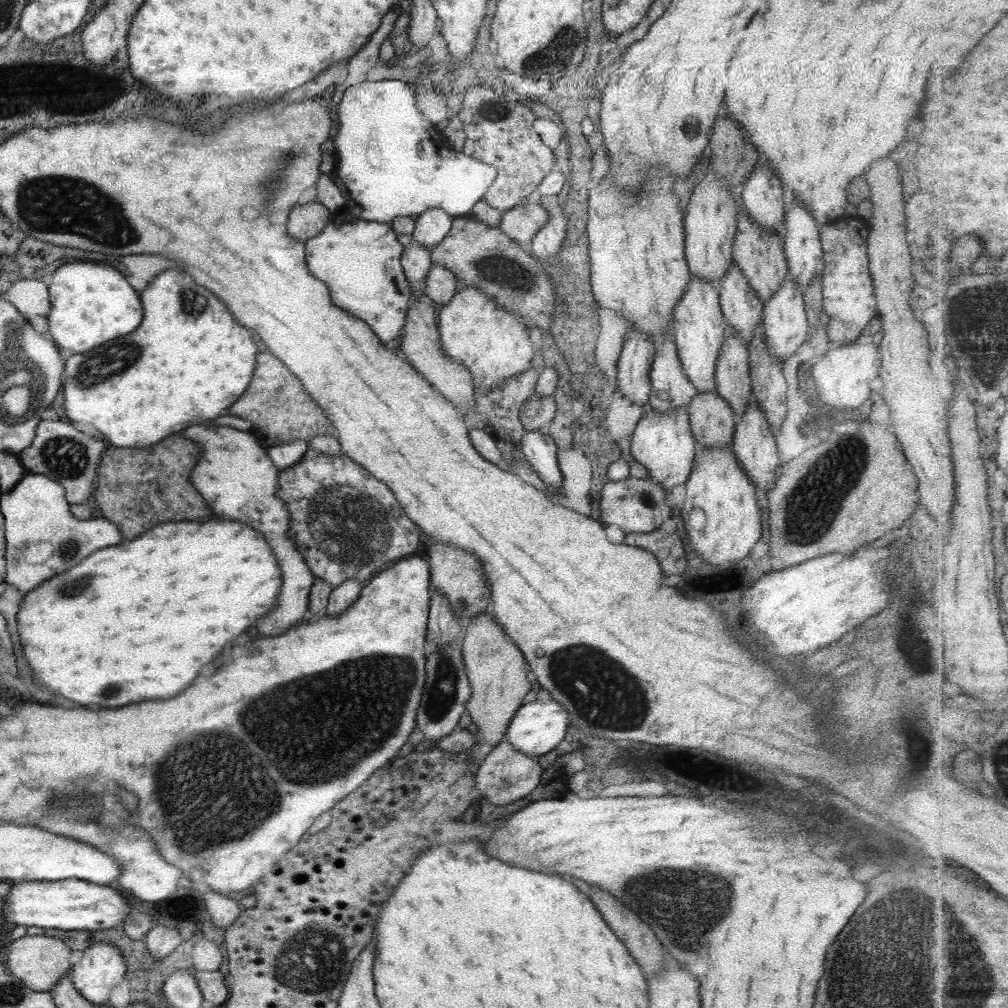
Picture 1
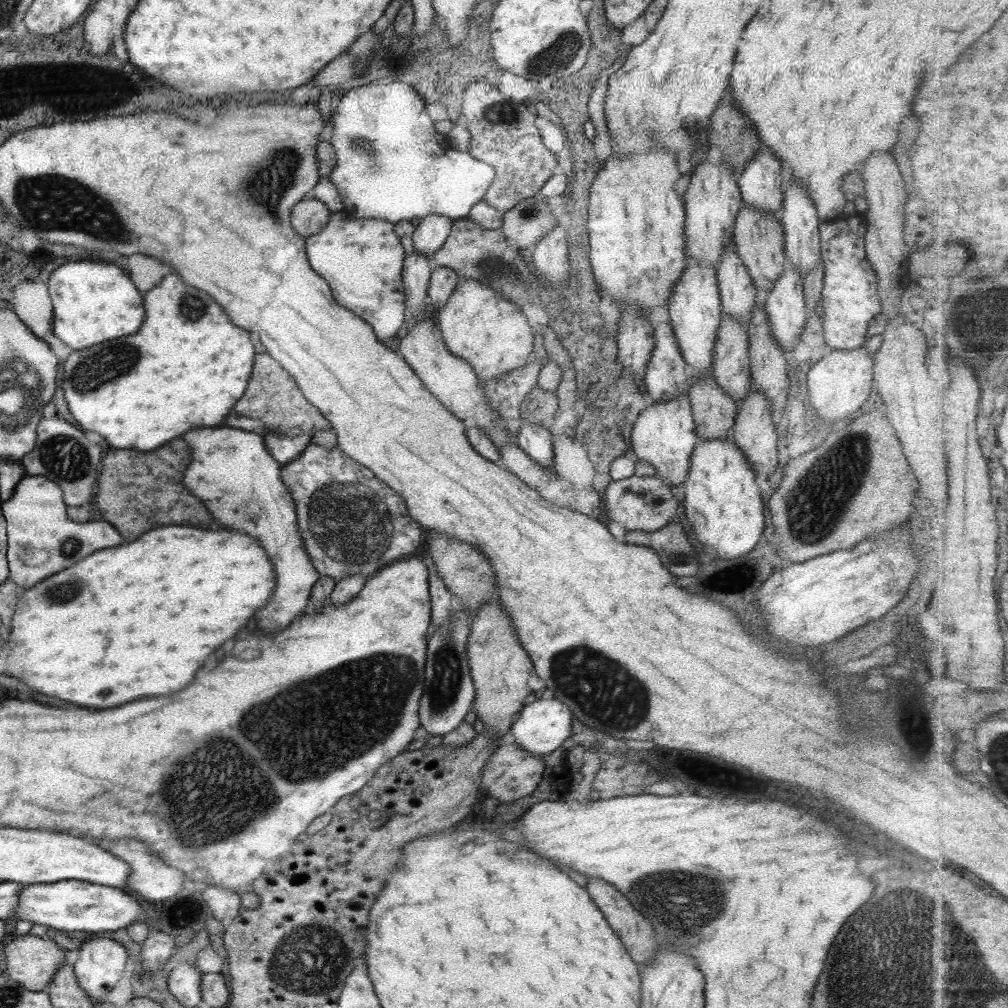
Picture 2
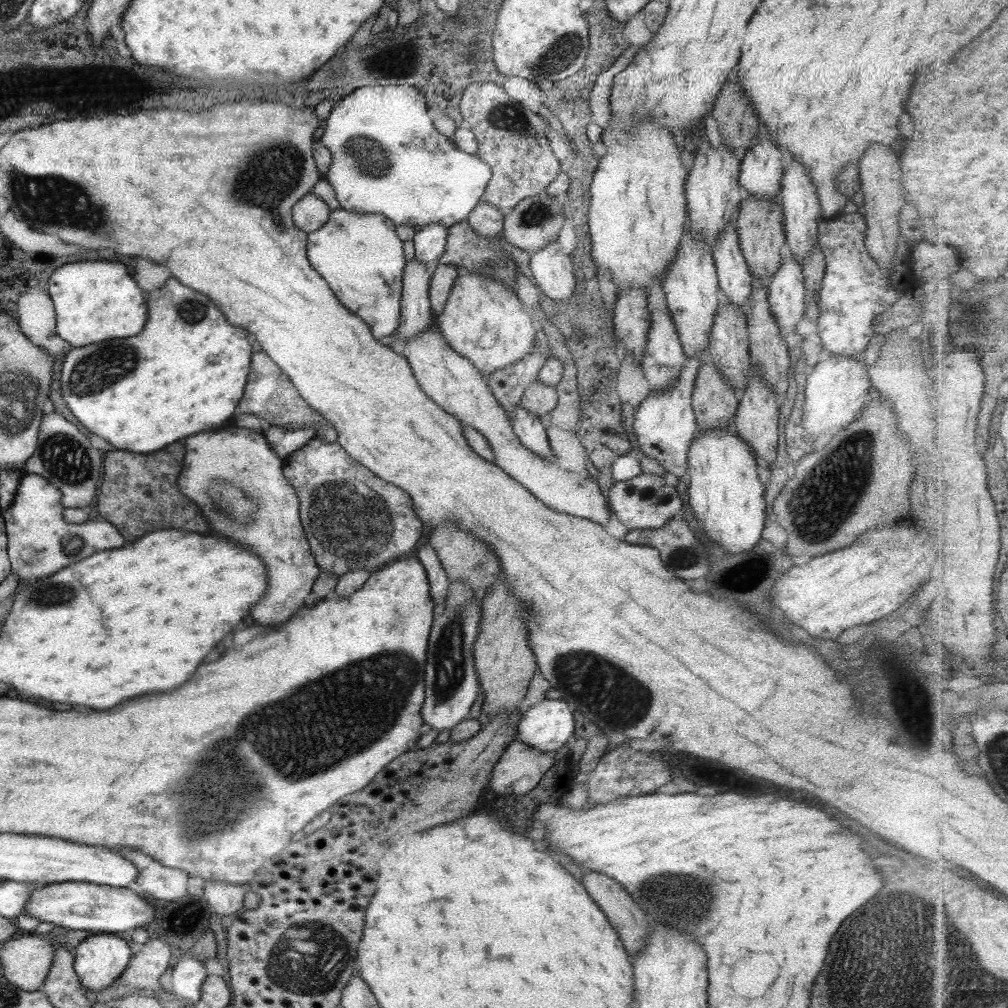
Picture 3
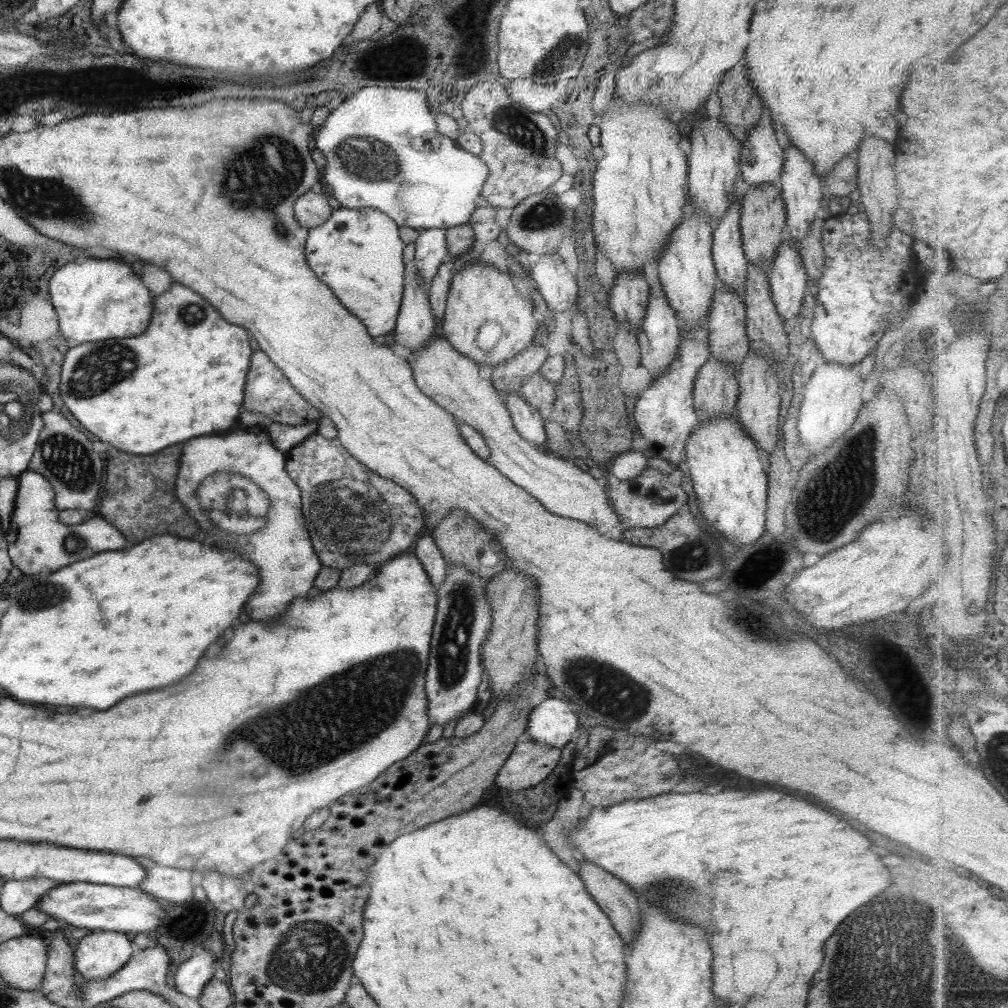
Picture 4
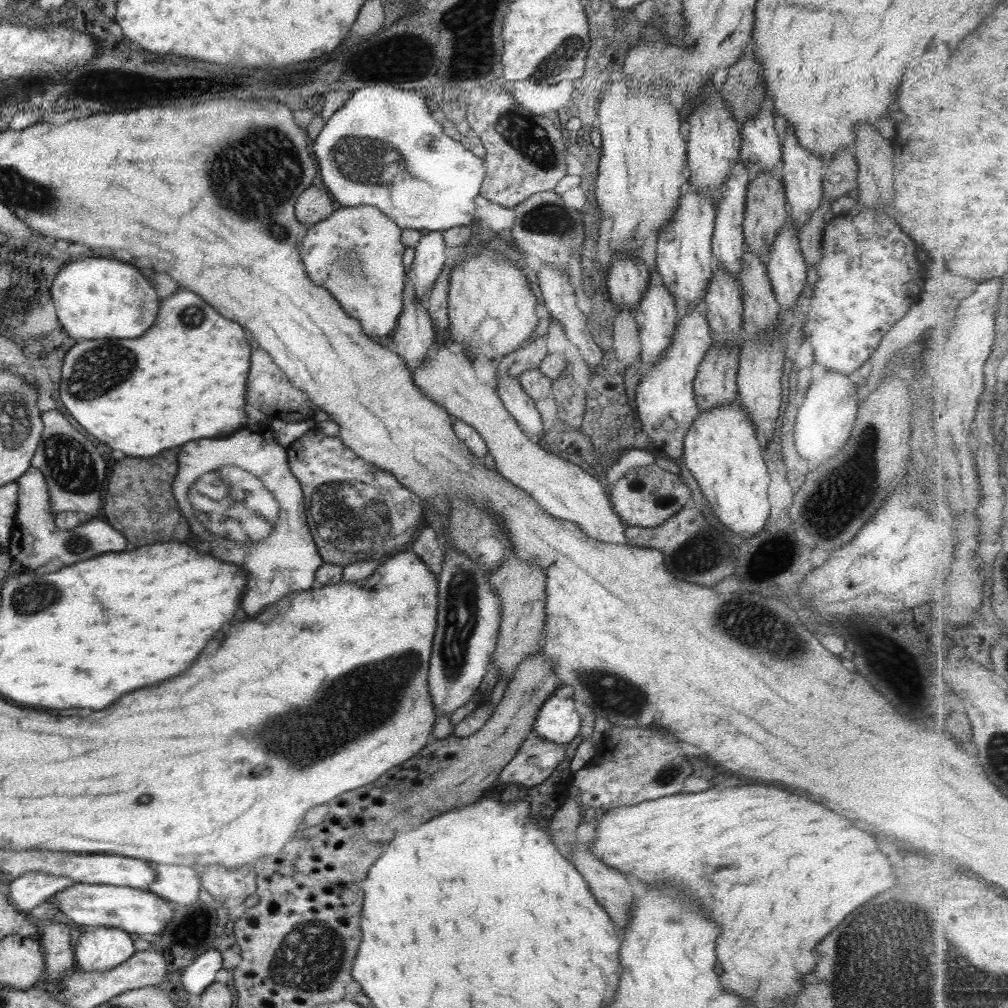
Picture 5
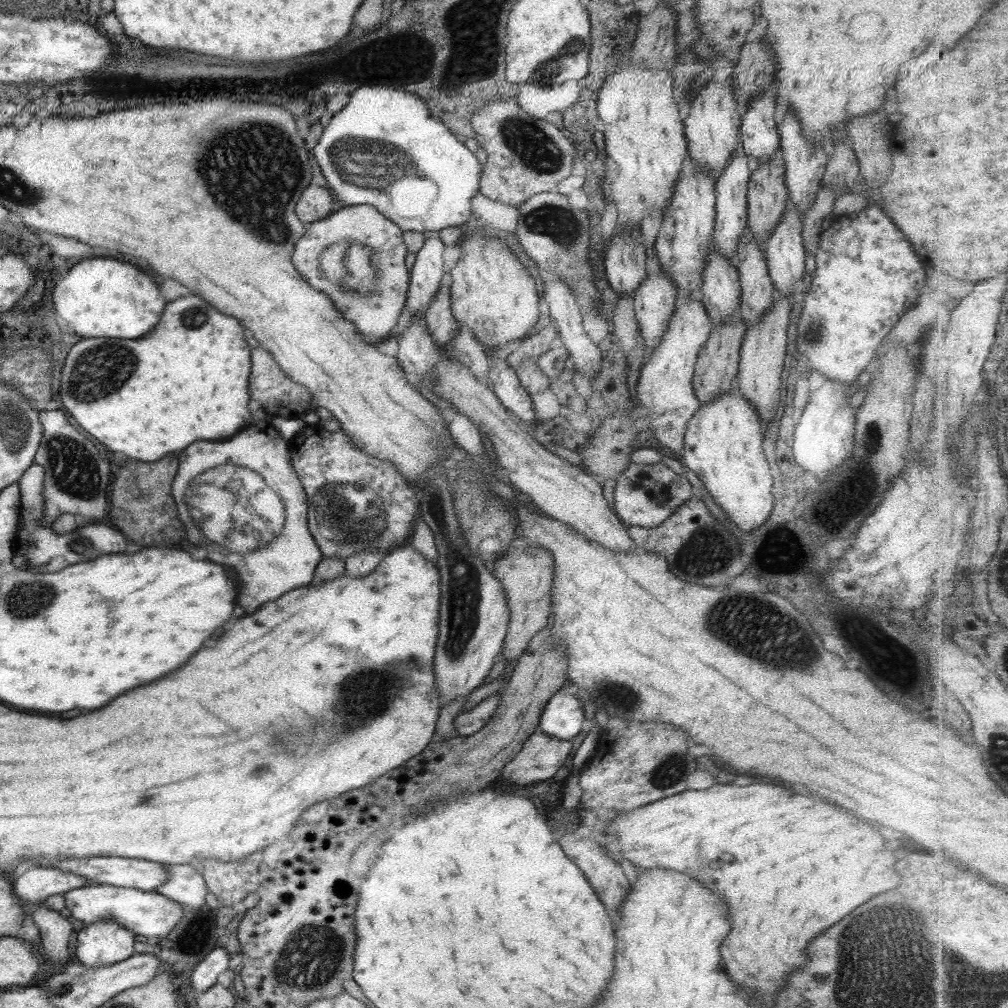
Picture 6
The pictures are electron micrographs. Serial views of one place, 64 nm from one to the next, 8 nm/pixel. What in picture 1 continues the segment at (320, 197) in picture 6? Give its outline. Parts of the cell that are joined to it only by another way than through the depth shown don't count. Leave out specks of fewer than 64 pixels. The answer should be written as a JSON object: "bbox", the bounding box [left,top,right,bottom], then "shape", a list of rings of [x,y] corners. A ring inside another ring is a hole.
{"bbox":[285,200,331,242],"shape":[[[317,200],[291,208],[285,227],[291,237],[305,242],[317,236],[329,220],[331,213]]]}

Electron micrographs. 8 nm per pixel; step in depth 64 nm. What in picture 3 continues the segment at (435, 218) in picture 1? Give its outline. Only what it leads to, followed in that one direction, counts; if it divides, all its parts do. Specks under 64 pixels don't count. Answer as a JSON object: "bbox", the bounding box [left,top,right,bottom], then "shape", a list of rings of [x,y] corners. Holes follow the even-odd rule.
{"bbox":[411,222,447,270],"shape":[[[427,222],[411,238],[414,246],[414,260],[432,270],[437,258],[443,254],[447,236],[447,227],[437,222]]]}

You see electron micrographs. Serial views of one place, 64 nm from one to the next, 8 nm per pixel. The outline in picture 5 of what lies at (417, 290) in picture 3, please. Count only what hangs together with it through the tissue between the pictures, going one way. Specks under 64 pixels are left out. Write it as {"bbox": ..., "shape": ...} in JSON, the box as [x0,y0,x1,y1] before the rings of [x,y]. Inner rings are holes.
{"bbox":[391,300,434,372],"shape":[[[415,300],[409,302],[409,306],[403,310],[401,318],[397,320],[395,332],[391,332],[393,342],[396,346],[396,354],[405,362],[405,366],[412,372],[434,351],[433,346],[434,329],[432,322],[429,320],[425,304],[417,303]]]}

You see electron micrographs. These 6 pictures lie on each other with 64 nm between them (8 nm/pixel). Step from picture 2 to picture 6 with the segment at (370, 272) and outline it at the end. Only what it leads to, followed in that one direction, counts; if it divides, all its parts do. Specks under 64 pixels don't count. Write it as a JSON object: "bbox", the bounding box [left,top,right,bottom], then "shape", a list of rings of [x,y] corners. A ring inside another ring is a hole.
{"bbox":[291,205,409,338],"shape":[[[347,205],[325,218],[306,224],[305,233],[295,242],[291,262],[299,277],[321,294],[325,294],[333,307],[349,322],[357,334],[376,338],[389,337],[397,324],[401,308],[406,304],[409,276],[403,260],[406,248],[402,230],[369,205]]]}

